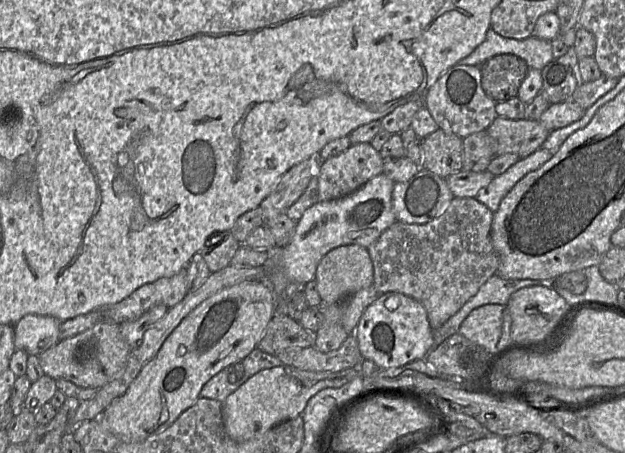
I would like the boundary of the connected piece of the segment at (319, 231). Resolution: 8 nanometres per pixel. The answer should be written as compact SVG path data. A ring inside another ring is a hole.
M379 174L371 178L364 186L353 194L330 201L318 201L309 207L296 224L295 232L290 242L280 248L276 247L271 253L277 252L277 268L292 281L305 285L315 280L316 269L321 259L332 249L349 244L357 244L368 248L393 223L397 222L392 208L392 191L395 182Z

